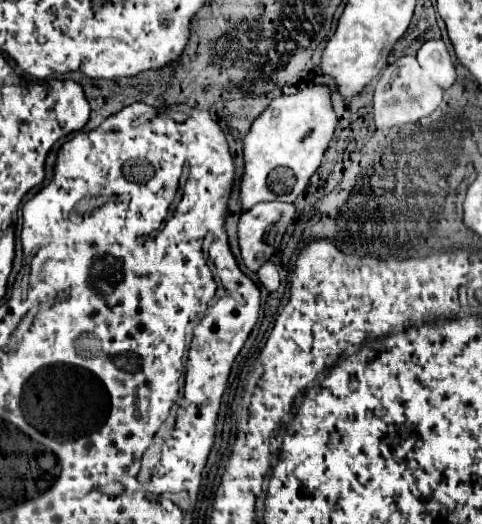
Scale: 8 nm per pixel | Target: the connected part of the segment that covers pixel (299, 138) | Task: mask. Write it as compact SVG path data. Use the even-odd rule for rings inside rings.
M308 84L296 94L272 100L270 106L254 120L248 136L244 138L244 176L240 184L242 210L250 210L254 204L268 200L294 202L296 196L306 188L310 176L320 166L322 156L334 136L336 124L338 116L332 106L330 88L326 84ZM278 166L290 168L296 176L292 192L284 196L276 196L268 188L268 174Z

